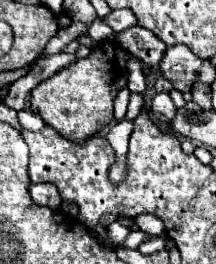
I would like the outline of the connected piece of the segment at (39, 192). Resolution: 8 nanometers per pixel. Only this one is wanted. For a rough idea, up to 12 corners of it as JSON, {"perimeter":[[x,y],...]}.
{"perimeter":[[32,184],[36,204],[60,210],[62,198],[54,184]]}

